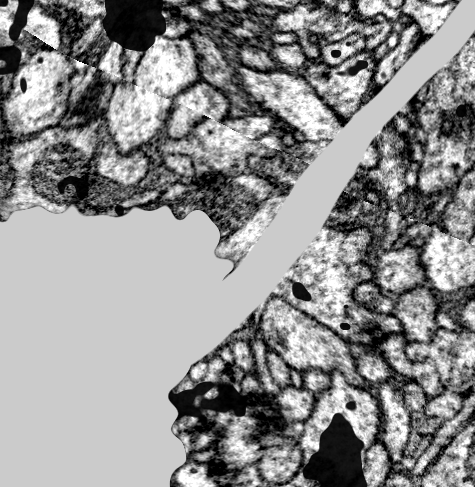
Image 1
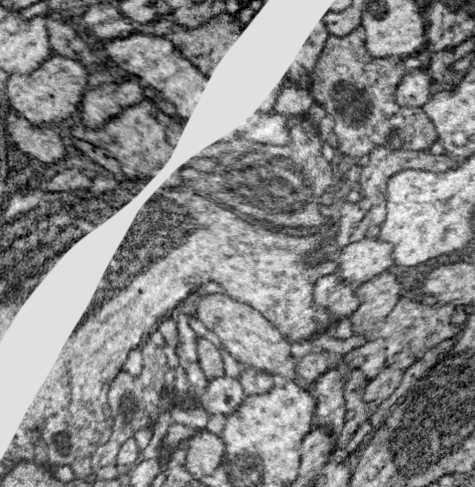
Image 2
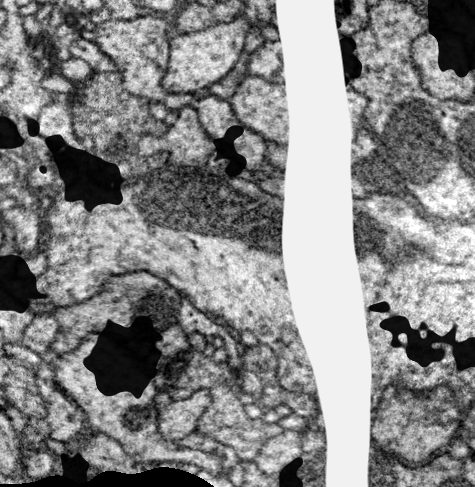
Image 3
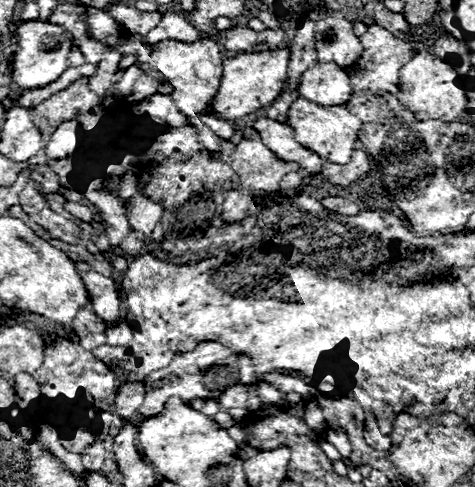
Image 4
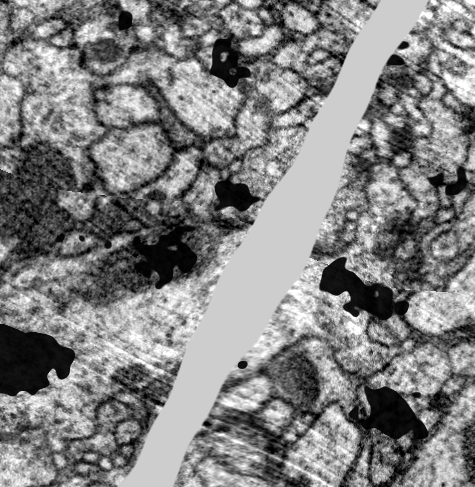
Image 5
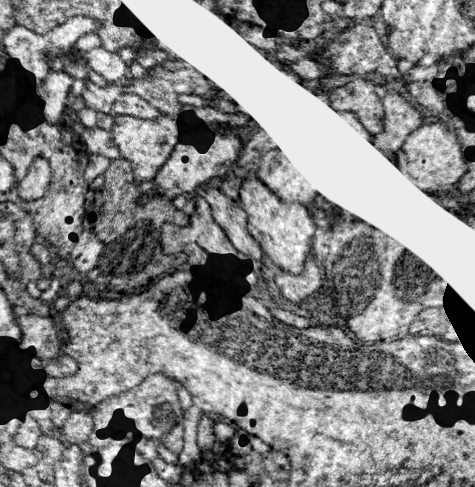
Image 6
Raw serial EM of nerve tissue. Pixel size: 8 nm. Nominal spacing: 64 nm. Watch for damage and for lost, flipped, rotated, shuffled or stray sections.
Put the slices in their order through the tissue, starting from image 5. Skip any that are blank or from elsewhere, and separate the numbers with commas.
5, 3, 4, 6, 1, 2

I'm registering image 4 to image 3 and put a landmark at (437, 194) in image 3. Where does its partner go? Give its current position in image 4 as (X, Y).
(426, 209)

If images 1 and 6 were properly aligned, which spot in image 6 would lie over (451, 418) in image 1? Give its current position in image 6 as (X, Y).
(11, 467)

